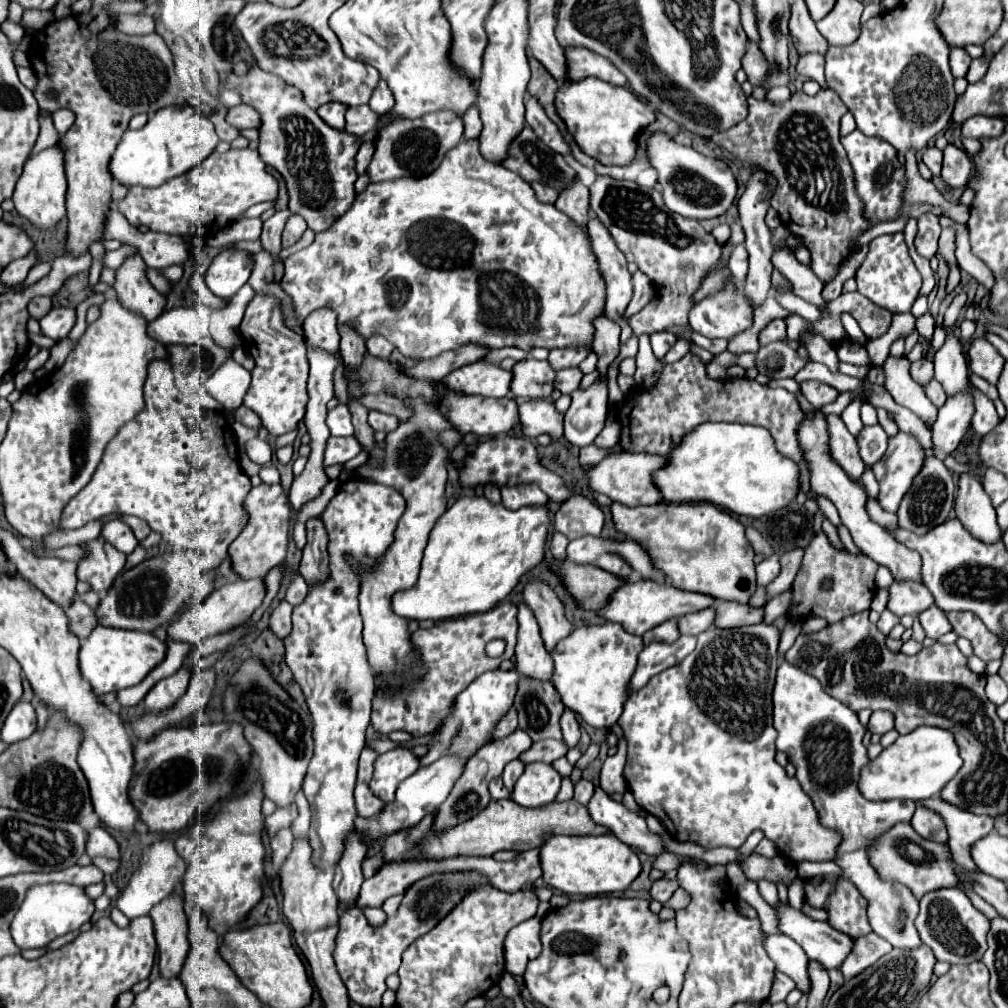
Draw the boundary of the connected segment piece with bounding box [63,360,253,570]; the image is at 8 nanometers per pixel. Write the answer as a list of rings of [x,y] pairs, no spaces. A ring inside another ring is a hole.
[[[153,360],[149,364],[145,408],[133,420],[123,424],[117,436],[107,444],[91,482],[67,504],[63,512],[63,528],[81,528],[91,520],[99,520],[101,516],[133,514],[143,518],[153,532],[163,536],[167,550],[177,550],[177,540],[181,538],[187,548],[199,554],[205,568],[213,570],[227,558],[229,544],[245,530],[249,522],[243,500],[253,486],[239,464],[239,450],[224,409],[209,410],[193,406],[193,400],[185,394],[185,388],[177,382],[175,374],[174,383],[180,394],[173,386],[173,372],[167,360]]]

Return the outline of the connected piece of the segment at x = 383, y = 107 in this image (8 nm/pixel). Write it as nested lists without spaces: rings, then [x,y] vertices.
[[[379,80],[377,88],[373,90],[373,96],[371,96],[371,100],[369,100],[369,106],[371,106],[371,110],[377,112],[377,114],[391,112],[391,108],[395,106],[393,92],[391,92],[389,86],[385,84],[385,80]]]

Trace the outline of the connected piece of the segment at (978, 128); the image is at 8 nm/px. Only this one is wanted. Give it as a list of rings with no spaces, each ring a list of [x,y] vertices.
[[[971,116],[969,120],[963,122],[963,136],[971,136],[971,138],[995,138],[1003,132],[1005,122],[999,118],[989,118],[989,116]]]

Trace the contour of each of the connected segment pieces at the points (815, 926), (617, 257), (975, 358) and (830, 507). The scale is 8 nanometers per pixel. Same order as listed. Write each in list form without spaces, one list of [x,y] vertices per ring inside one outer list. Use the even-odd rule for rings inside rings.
[[[777,906],[779,928],[783,934],[791,936],[809,956],[809,960],[819,962],[825,970],[841,968],[845,958],[851,954],[855,940],[827,922],[813,920],[791,906]]]
[[[599,218],[589,220],[587,224],[589,236],[593,240],[595,254],[599,256],[603,278],[607,280],[607,304],[605,304],[605,316],[615,320],[621,326],[620,342],[625,343],[633,331],[631,327],[621,318],[623,308],[627,308],[631,296],[633,296],[633,276],[627,270],[627,258],[617,248],[613,236],[601,224]]]
[[[983,338],[971,340],[967,356],[969,356],[971,372],[983,376],[991,384],[997,382],[997,378],[999,378],[999,374],[1003,370],[1005,358],[987,340],[983,340]]]
[[[817,495],[814,501],[818,504],[821,511],[832,522],[832,524],[834,524],[835,526],[842,524],[836,507],[829,499],[821,495]]]

